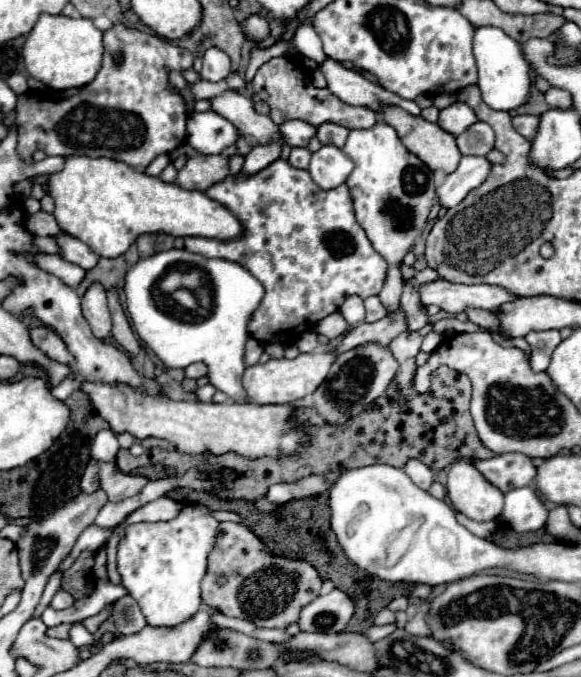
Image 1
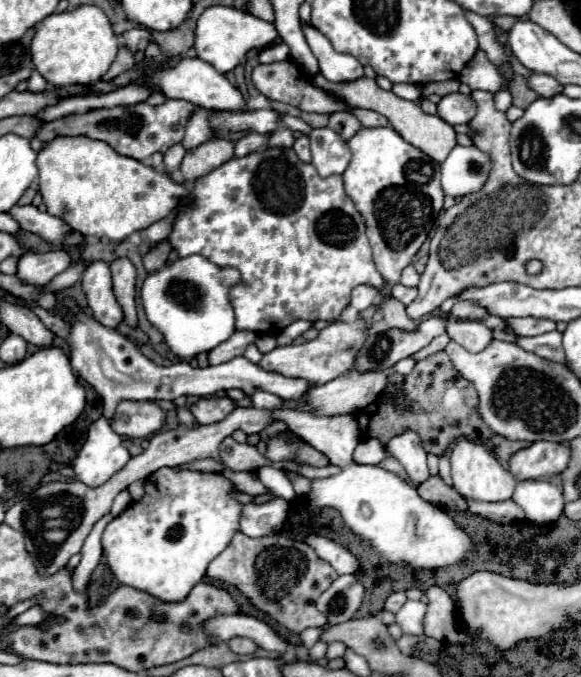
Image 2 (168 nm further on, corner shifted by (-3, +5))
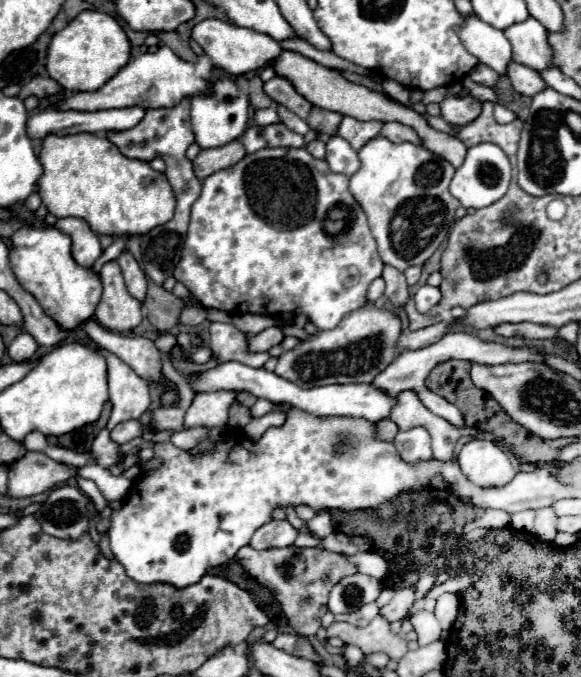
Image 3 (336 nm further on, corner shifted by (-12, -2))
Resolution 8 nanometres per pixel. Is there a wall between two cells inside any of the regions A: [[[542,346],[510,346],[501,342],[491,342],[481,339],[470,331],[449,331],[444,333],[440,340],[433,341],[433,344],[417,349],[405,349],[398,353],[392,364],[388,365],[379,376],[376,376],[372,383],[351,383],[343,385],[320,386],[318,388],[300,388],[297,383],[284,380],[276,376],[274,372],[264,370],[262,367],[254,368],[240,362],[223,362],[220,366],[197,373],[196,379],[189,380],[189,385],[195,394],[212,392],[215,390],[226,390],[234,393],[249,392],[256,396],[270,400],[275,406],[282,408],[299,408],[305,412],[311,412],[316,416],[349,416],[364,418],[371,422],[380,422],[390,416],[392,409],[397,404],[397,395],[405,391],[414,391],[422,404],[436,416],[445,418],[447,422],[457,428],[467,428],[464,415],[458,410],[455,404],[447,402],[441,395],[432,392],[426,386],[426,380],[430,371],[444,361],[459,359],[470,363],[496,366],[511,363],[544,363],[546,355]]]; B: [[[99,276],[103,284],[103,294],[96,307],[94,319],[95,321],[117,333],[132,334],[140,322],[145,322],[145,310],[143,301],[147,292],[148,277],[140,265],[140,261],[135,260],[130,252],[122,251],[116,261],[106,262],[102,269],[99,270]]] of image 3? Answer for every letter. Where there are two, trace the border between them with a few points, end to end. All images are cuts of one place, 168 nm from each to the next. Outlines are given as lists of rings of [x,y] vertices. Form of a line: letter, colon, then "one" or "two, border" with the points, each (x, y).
A: two, border (371, 383), (384, 389), (396, 396)
B: two, border (116, 261), (126, 289), (142, 301)

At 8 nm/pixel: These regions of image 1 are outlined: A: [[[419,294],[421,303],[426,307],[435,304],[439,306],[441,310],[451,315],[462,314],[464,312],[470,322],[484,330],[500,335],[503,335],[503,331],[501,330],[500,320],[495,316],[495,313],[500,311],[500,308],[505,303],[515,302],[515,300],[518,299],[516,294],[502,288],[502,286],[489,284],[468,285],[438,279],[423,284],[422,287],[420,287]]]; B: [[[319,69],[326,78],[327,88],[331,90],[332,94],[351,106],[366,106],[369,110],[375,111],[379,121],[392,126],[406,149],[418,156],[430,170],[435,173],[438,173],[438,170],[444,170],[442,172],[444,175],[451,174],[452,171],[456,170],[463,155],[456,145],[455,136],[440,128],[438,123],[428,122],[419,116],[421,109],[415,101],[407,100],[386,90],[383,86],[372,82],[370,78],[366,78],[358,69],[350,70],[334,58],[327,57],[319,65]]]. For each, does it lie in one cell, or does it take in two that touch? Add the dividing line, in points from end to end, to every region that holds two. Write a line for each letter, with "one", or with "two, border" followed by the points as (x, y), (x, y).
A: two, border (464, 312), (469, 308), (481, 308), (494, 313)
B: two, border (374, 110), (384, 104), (393, 104), (414, 116), (418, 115)

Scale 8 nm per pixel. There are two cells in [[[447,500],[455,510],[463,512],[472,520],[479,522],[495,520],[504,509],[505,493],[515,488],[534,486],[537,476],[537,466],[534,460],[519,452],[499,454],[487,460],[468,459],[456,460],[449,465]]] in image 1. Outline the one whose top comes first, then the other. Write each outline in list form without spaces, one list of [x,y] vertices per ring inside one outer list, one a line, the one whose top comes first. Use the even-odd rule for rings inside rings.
[[[519,452],[499,454],[487,460],[473,460],[488,482],[503,493],[515,488],[534,486],[537,466],[534,460]]]
[[[456,460],[449,465],[447,500],[455,510],[479,522],[495,520],[504,509],[505,493],[493,486],[476,469],[473,461]]]

